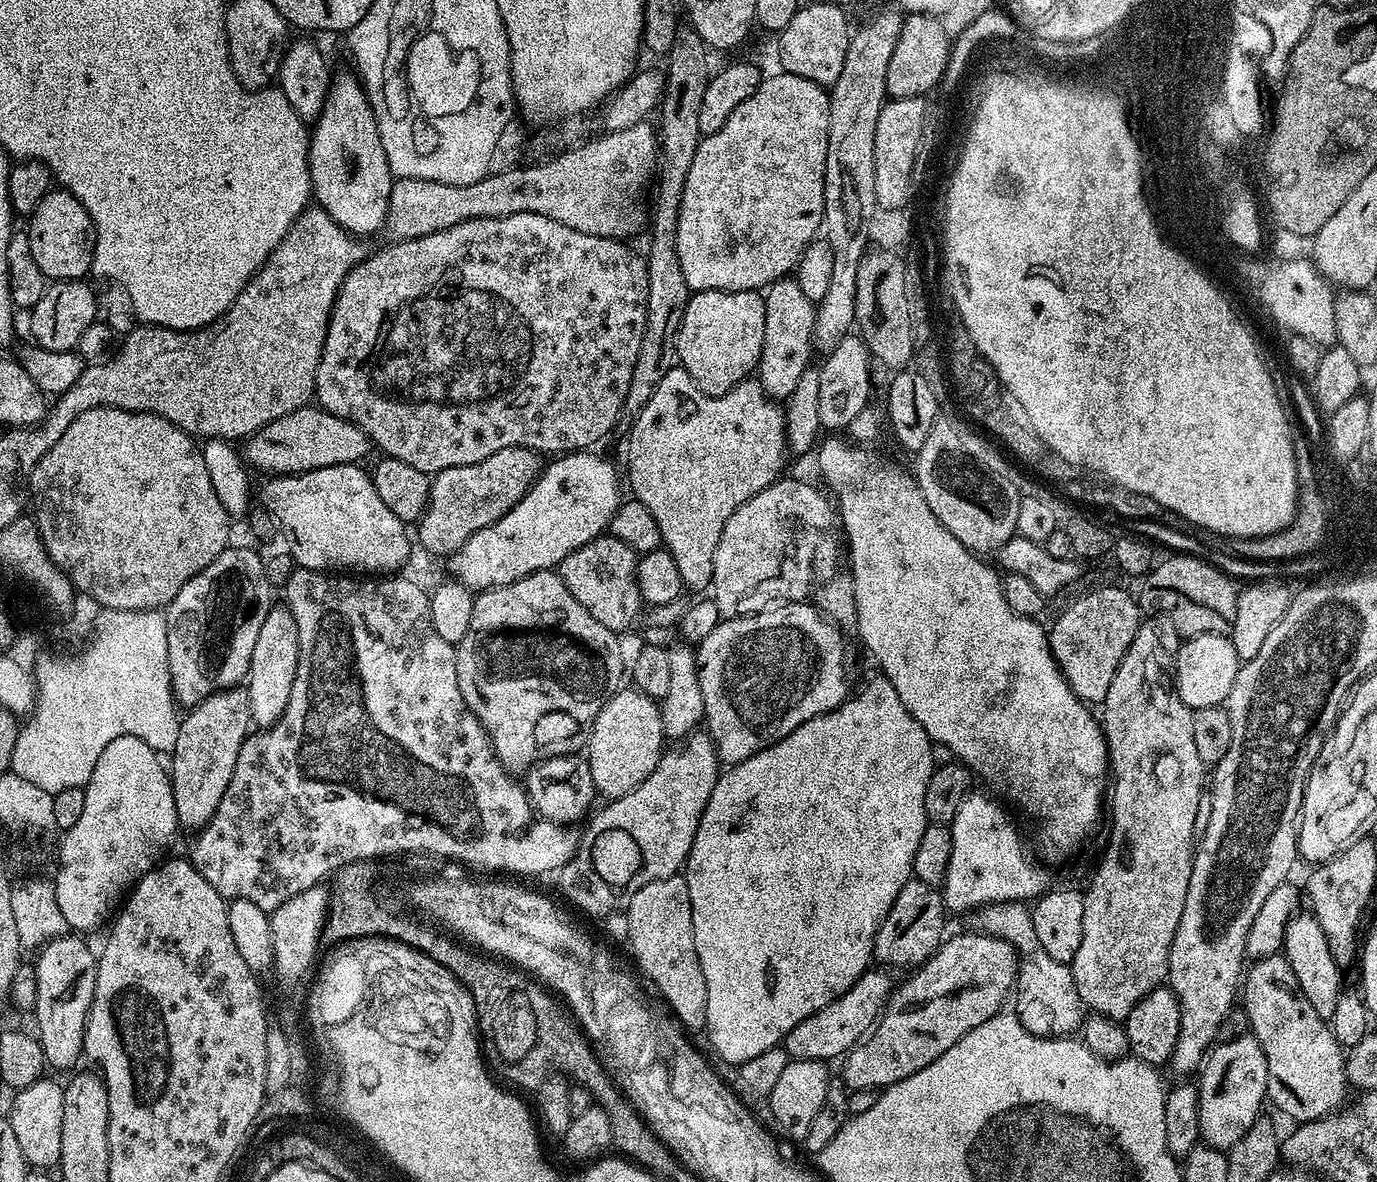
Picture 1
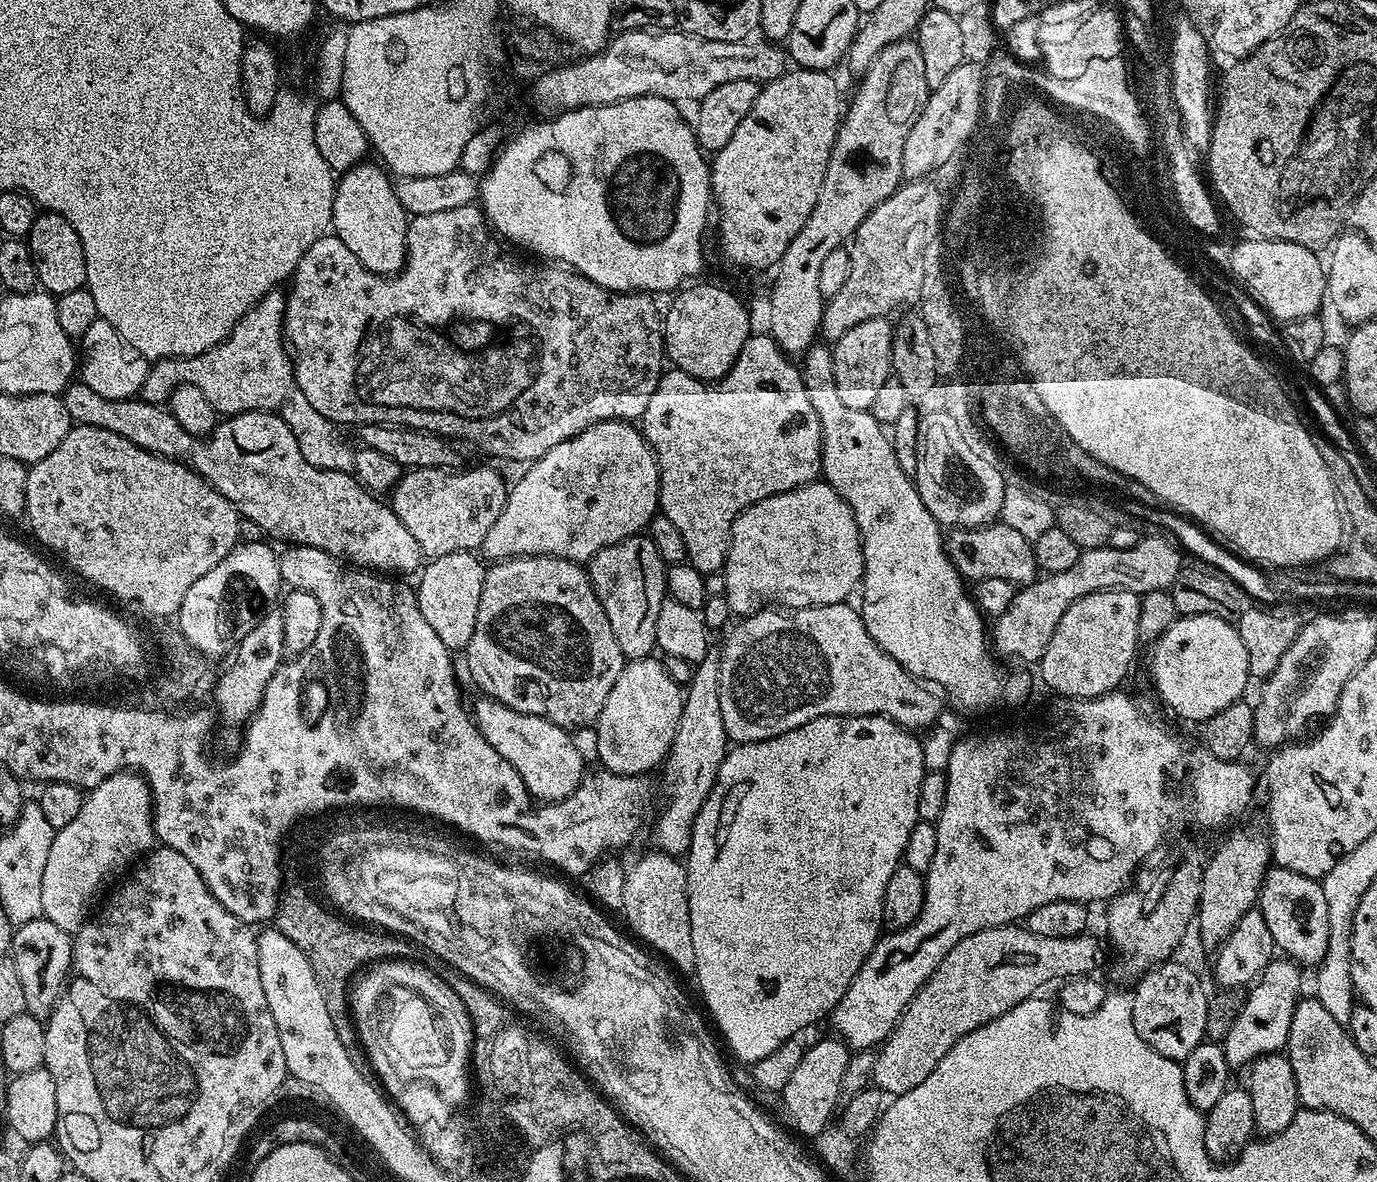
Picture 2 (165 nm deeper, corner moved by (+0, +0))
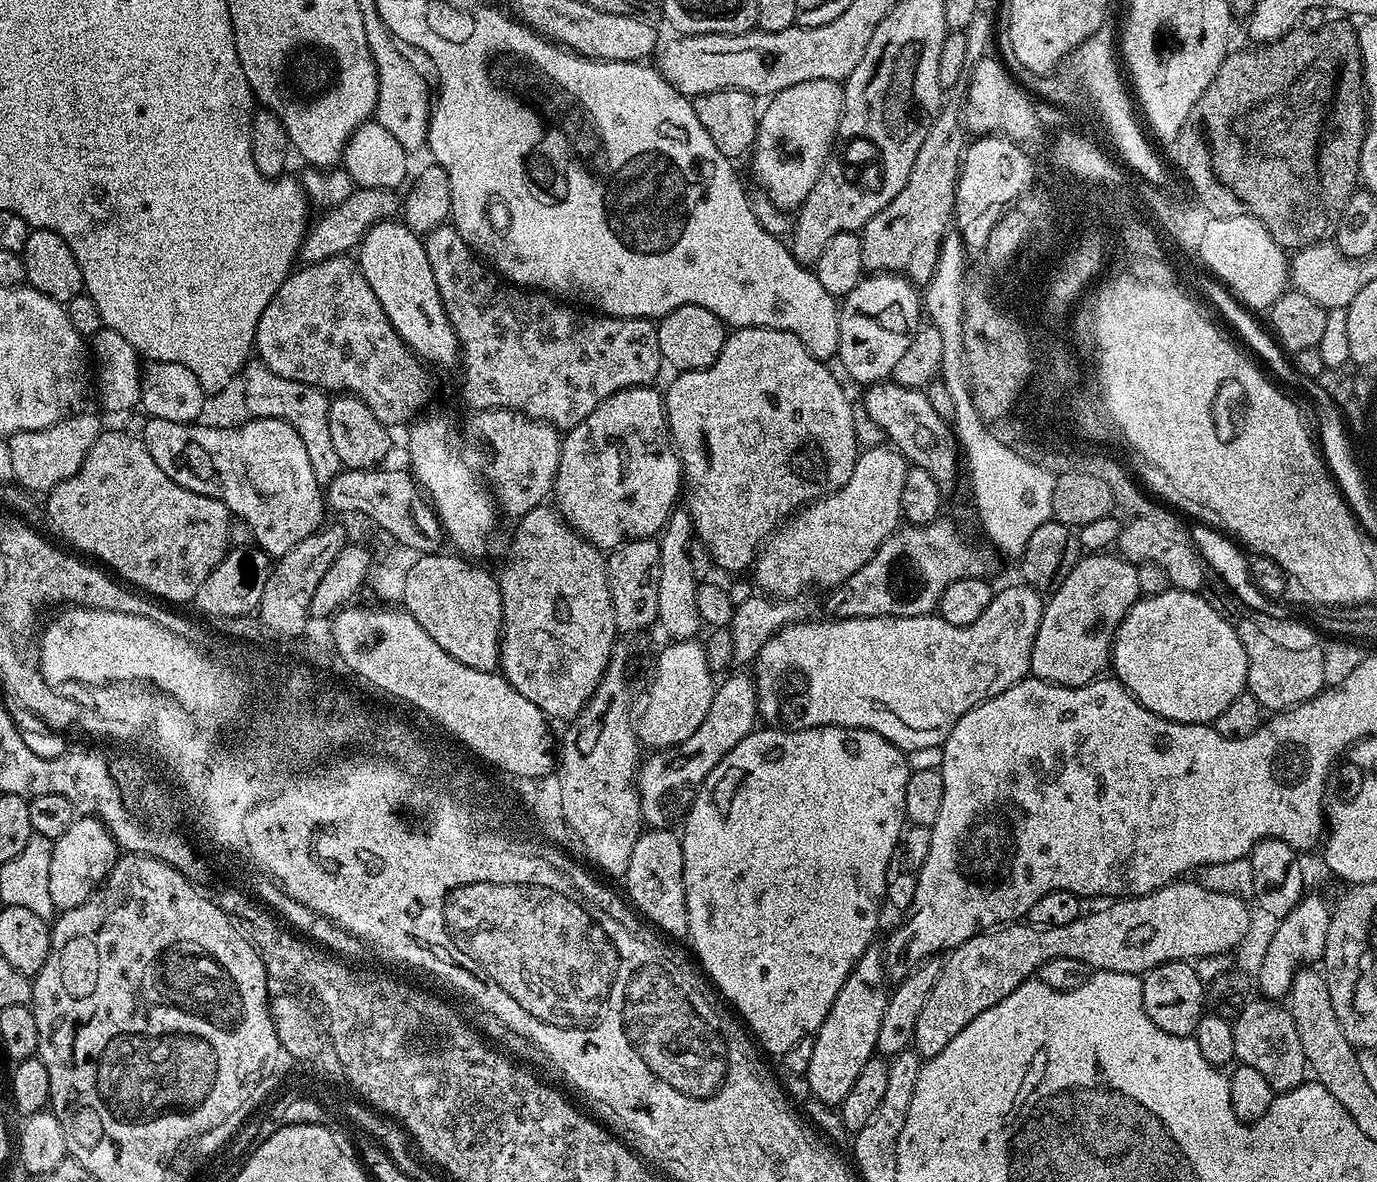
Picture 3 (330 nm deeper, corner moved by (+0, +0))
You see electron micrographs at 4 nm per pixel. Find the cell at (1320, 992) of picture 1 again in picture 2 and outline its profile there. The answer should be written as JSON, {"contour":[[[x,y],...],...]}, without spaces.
{"contour":[[[1279,866],[1269,869],[1260,890],[1258,909],[1263,914],[1273,945],[1297,965],[1317,967],[1330,940],[1329,911],[1323,883]]]}

